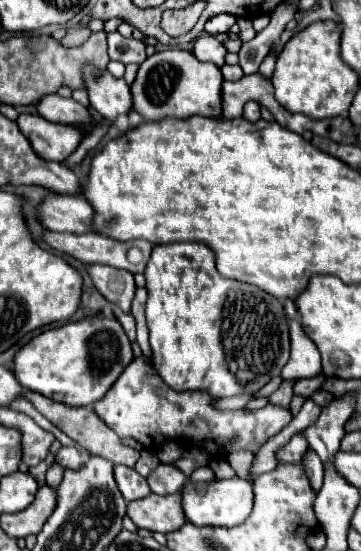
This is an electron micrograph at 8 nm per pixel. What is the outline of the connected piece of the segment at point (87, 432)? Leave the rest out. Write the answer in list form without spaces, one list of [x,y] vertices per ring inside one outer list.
[[[25,390],[23,396],[27,396],[31,400],[31,404],[51,422],[55,424],[59,430],[63,430],[69,438],[73,438],[79,446],[83,446],[89,454],[93,456],[101,456],[101,458],[107,458],[109,462],[113,464],[123,464],[123,466],[135,466],[135,462],[139,460],[141,452],[139,450],[133,450],[129,446],[125,446],[121,442],[121,438],[111,430],[107,428],[103,422],[99,422],[97,416],[93,416],[91,408],[73,408],[73,406],[67,406],[67,404],[61,404],[61,402],[55,402],[51,398],[45,398],[37,392],[31,392],[31,390]]]

